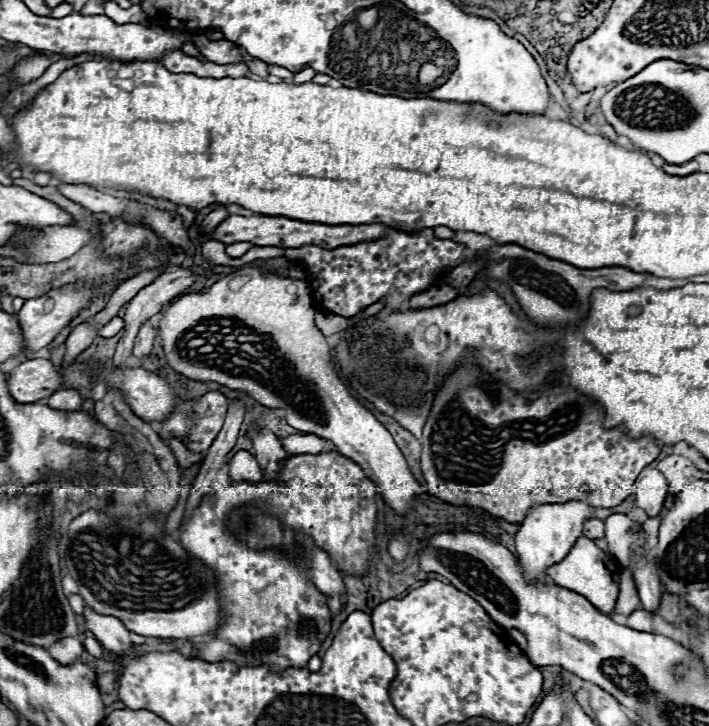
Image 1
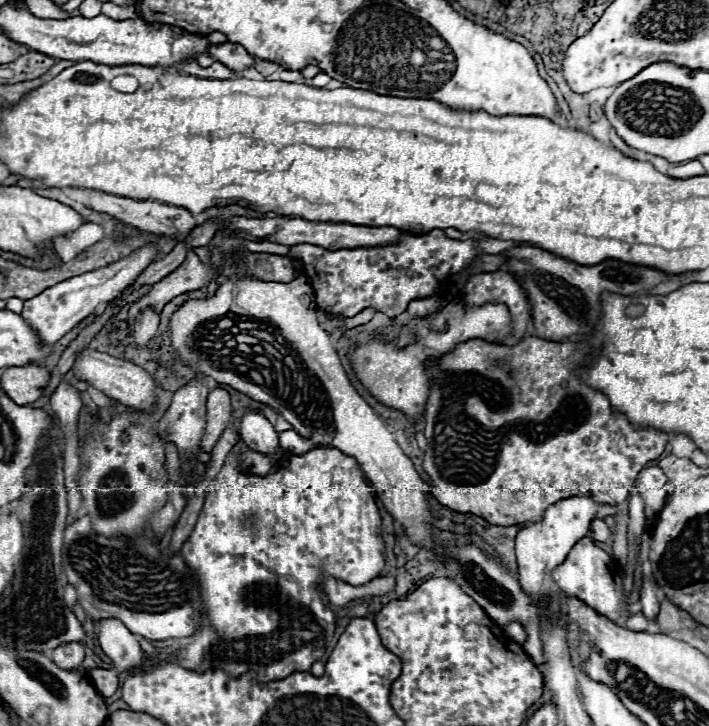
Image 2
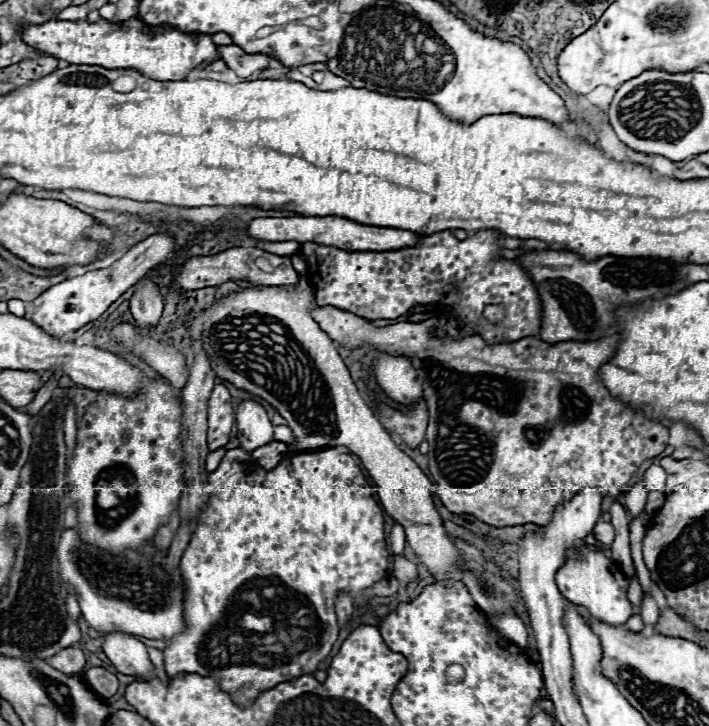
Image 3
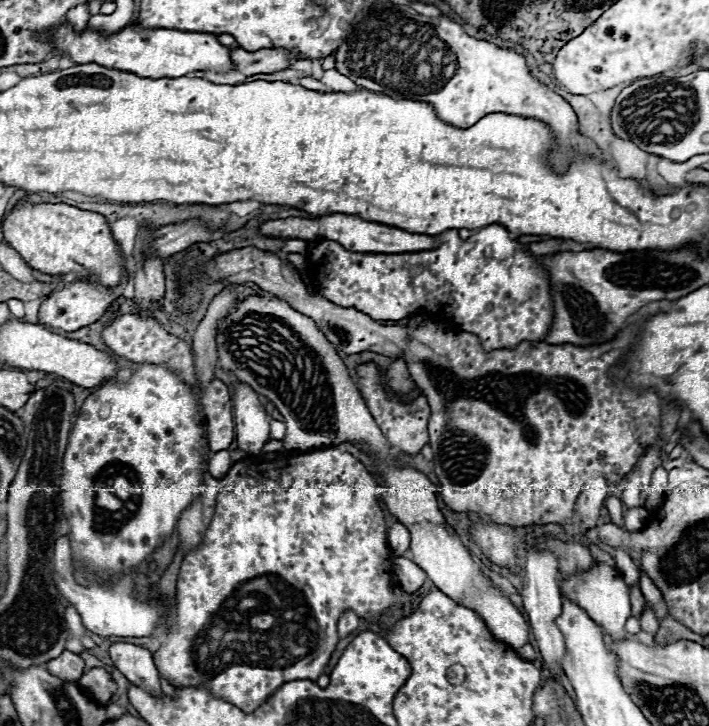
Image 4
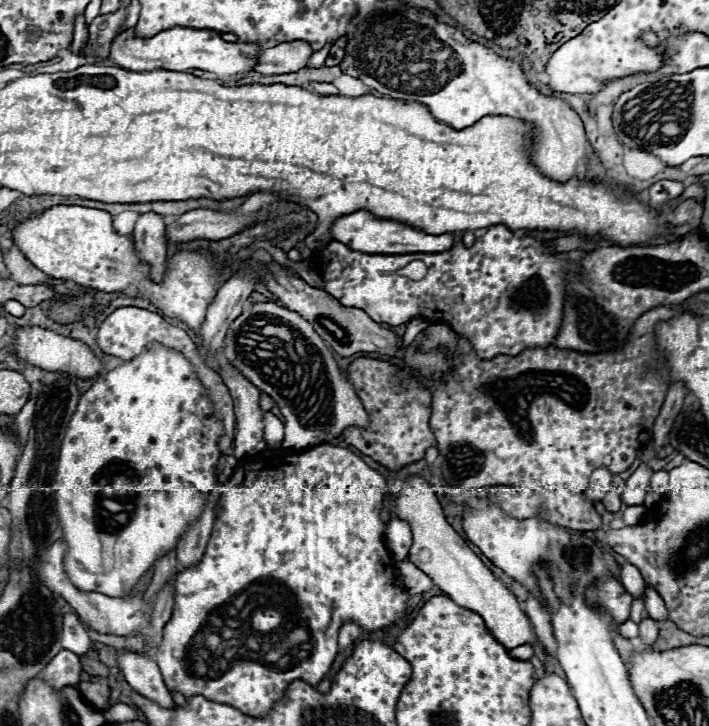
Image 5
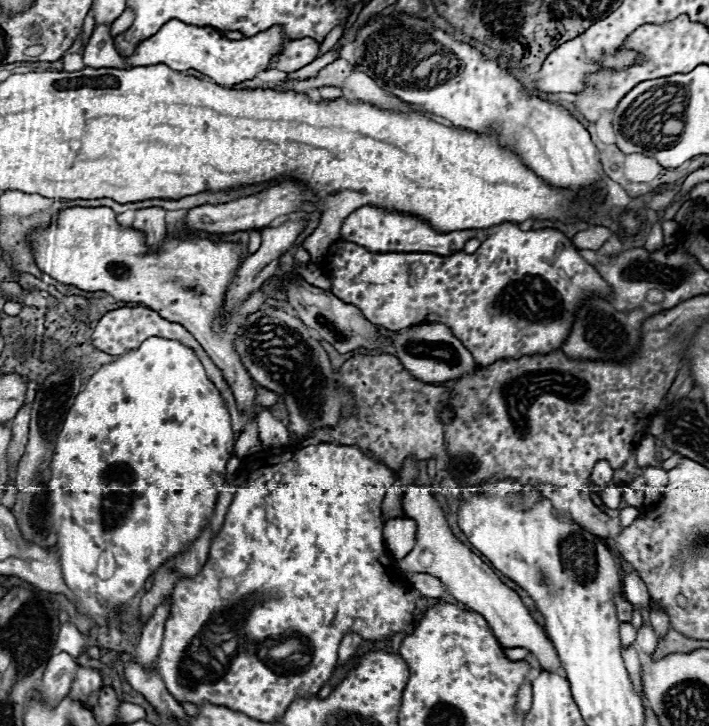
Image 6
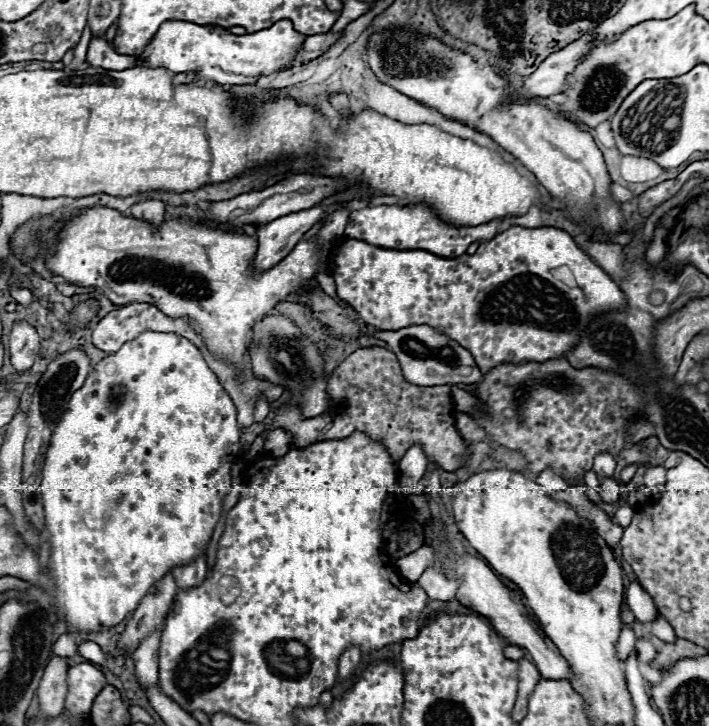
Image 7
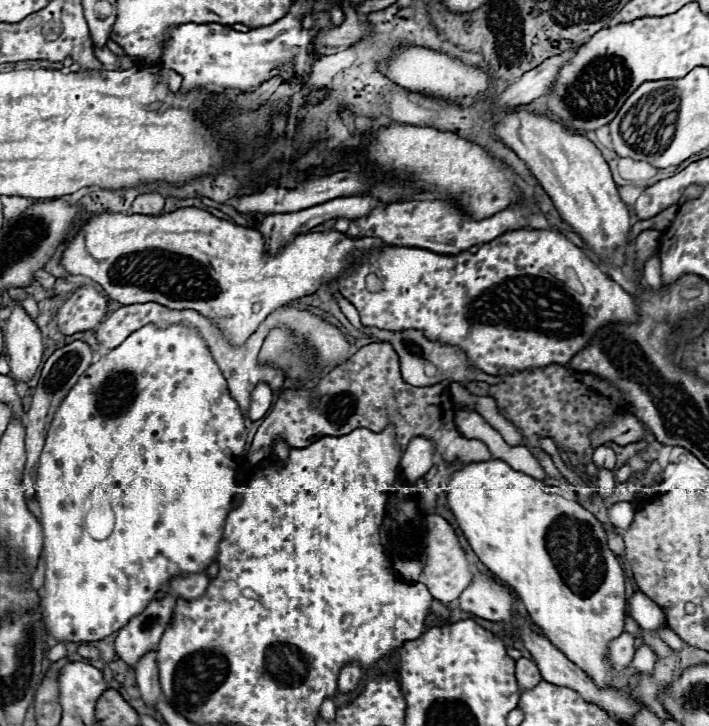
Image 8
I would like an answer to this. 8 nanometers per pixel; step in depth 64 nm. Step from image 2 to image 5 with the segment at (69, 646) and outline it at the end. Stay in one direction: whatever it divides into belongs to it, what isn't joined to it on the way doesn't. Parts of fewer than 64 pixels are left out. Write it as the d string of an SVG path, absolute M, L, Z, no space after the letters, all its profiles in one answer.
M62 650L56 658L52 658L46 668L42 670L44 680L54 686L56 690L64 688L64 686L72 686L80 682L80 672L82 672L82 662L80 656L76 656L74 652Z

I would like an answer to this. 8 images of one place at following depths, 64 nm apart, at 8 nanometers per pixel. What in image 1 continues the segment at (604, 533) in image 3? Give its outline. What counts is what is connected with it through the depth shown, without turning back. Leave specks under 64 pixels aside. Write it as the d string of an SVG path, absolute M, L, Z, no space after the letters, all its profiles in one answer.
M588 518L584 522L584 536L586 538L592 538L592 540L602 538L604 536L604 522L602 520L596 520L596 518Z

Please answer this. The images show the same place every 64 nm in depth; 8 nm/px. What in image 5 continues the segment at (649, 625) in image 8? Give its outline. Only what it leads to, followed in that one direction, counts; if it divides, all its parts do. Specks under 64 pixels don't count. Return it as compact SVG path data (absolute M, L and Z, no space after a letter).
M624 562L620 566L620 582L626 586L626 590L634 596L634 598L642 598L644 596L644 580L642 574L638 572L636 566L632 566L630 562Z

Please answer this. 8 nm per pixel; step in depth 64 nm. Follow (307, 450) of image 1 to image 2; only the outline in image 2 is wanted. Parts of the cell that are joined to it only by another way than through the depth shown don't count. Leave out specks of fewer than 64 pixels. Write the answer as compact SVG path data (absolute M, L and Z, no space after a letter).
M286 430L286 432L280 432L278 434L280 438L280 446L288 452L288 454L304 454L304 452L310 452L314 448L320 448L318 444L310 442L308 438L302 438L298 432L294 430Z

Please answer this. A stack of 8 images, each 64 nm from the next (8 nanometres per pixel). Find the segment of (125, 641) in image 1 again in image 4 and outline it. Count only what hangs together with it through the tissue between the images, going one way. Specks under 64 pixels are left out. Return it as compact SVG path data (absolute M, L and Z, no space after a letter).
M112 642L108 648L108 654L110 654L114 666L132 684L148 690L154 696L162 694L158 670L156 670L154 660L152 660L152 652L148 652L142 646L132 644L132 642Z

